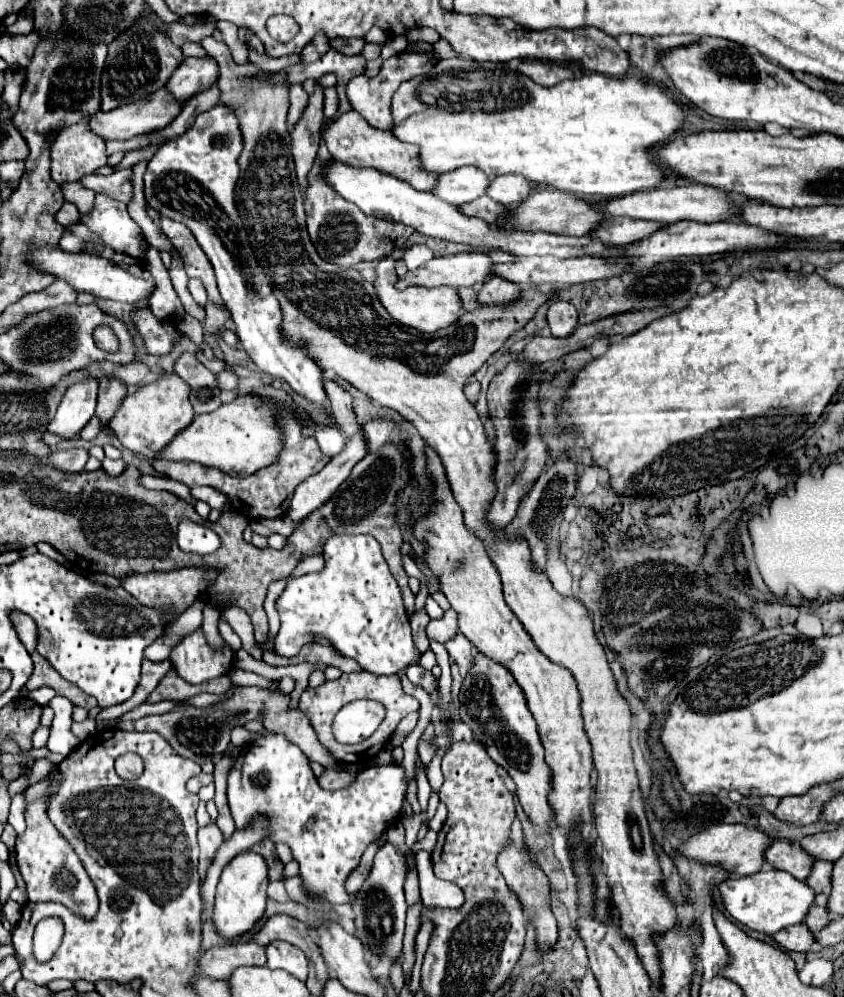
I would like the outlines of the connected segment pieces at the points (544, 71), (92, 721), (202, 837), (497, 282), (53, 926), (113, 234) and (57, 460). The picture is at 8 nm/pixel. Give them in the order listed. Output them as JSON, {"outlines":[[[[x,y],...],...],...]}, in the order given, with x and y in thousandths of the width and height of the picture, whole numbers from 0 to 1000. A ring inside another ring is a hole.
{"outlines":[[[[630,61],[630,63],[618,63],[616,73],[628,77],[642,87],[656,87],[668,79],[678,79],[680,71],[671,65],[664,63],[642,63],[642,61]]],[[[117,708],[109,710],[104,715],[104,721],[102,723],[95,723],[95,725],[85,725],[85,735],[100,743],[104,741],[107,737],[114,735],[114,718],[118,715],[121,711]]],[[[256,825],[235,831],[235,848],[237,850],[235,874],[237,880],[244,880],[244,872],[249,870],[249,864],[254,864],[258,848],[263,848],[263,836],[256,829]]],[[[592,278],[578,280],[571,292],[566,294],[566,302],[571,306],[602,306],[611,302],[614,298],[616,298],[616,288]]],[[[66,920],[50,922],[43,928],[43,936],[40,936],[40,960],[47,966],[55,966],[71,950],[73,938],[76,938],[76,928],[71,922]]],[[[114,196],[114,206],[107,216],[95,218],[95,224],[107,228],[111,234],[121,236],[123,248],[121,248],[121,258],[142,264],[142,266],[156,266],[156,264],[168,264],[171,254],[173,254],[173,242],[168,240],[166,228],[159,224],[159,220],[152,216],[152,210],[147,204],[135,202],[133,198],[126,196]]],[[[81,450],[81,452],[66,452],[59,456],[59,464],[64,470],[76,474],[95,474],[104,462],[102,450]]]]}

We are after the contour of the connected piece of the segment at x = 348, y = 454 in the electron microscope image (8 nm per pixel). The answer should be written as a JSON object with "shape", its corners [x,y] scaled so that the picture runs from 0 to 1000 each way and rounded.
{"shape":[[[424,434],[424,438],[415,438],[405,454],[396,456],[393,462],[382,472],[372,474],[370,478],[365,478],[353,486],[341,517],[348,523],[355,523],[363,517],[367,517],[372,511],[384,507],[393,498],[393,494],[412,480],[417,468],[434,458],[434,454],[436,450],[431,434]]]}

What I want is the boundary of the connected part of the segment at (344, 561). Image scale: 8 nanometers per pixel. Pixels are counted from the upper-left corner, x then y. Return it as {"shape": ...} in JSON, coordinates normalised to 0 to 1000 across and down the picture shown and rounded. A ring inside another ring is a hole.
{"shape":[[[396,537],[384,545],[382,557],[382,573],[346,579],[334,597],[327,601],[327,613],[332,617],[334,627],[325,641],[325,653],[332,659],[348,659],[363,645],[386,641],[403,657],[424,663],[431,673],[445,677],[464,677],[474,671],[481,671],[481,667],[486,667],[486,663],[495,659],[495,653],[488,641],[488,631],[483,625],[474,591],[460,571],[460,565],[453,559],[448,543],[436,537]]]}

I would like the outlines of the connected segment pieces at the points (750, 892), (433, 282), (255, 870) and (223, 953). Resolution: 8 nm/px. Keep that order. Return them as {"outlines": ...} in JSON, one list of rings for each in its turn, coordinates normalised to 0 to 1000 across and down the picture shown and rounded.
{"outlines":[[[[905,872],[893,878],[884,880],[863,880],[851,888],[855,908],[858,912],[879,928],[884,928],[891,934],[900,936],[919,936],[929,930],[945,928],[955,920],[962,904],[964,904],[964,894],[953,886],[941,882],[936,876],[919,874],[919,872]]],[[[569,252],[559,254],[540,254],[528,258],[514,258],[493,272],[483,272],[479,278],[469,282],[472,290],[481,290],[486,286],[495,288],[562,288],[566,282],[578,280],[578,272],[583,262],[578,256]]],[[[284,856],[280,858],[263,874],[263,880],[256,890],[256,904],[251,926],[256,936],[265,942],[280,942],[289,936],[296,936],[301,928],[310,922],[315,912],[315,890],[318,890],[318,870],[306,856]]],[[[280,946],[280,948],[261,948],[242,954],[237,958],[237,976],[251,982],[273,982],[273,976],[282,970],[308,970],[315,968],[315,954],[310,948]]]]}

